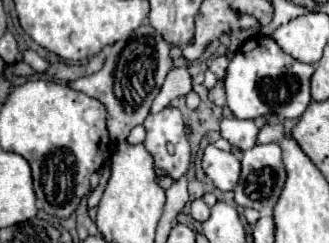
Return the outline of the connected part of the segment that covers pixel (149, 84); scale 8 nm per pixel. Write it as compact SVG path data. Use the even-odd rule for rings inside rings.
M144 22L140 28L136 28L130 34L128 40L112 44L102 70L86 78L78 78L68 86L88 94L90 98L100 100L108 112L106 124L110 138L114 142L124 142L130 130L146 120L146 116L150 114L152 100L160 92L166 74L172 70L172 58L168 52L170 52L170 44L148 22ZM106 64L110 68L106 68Z

